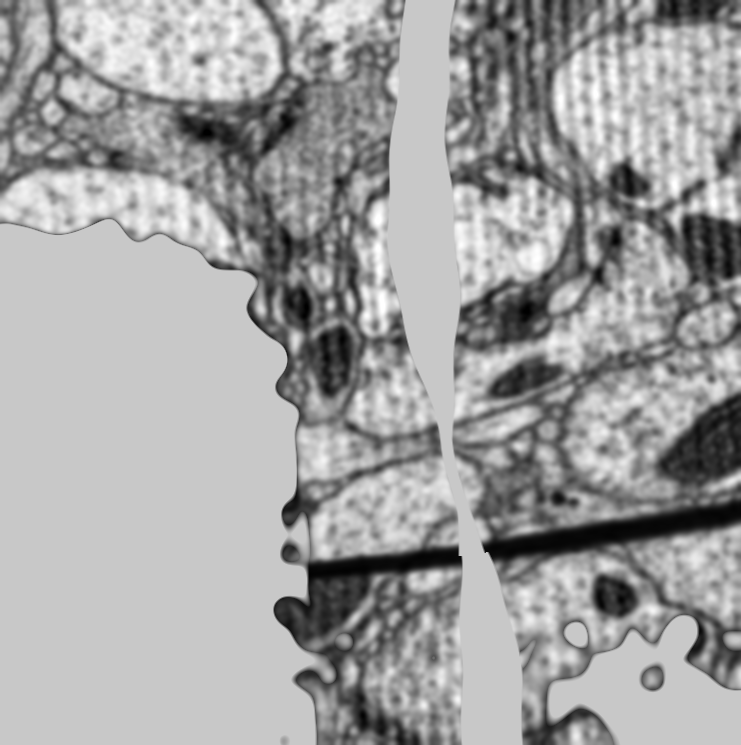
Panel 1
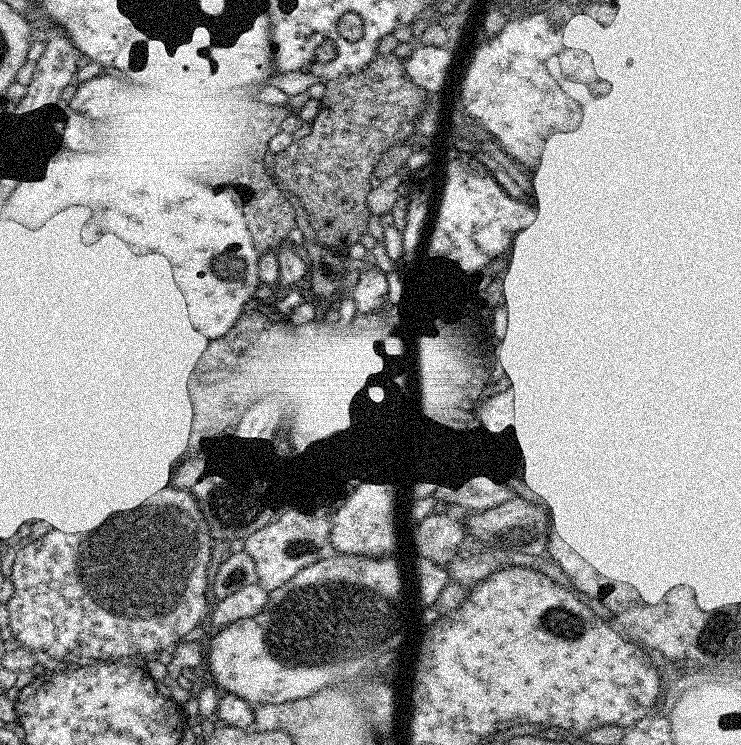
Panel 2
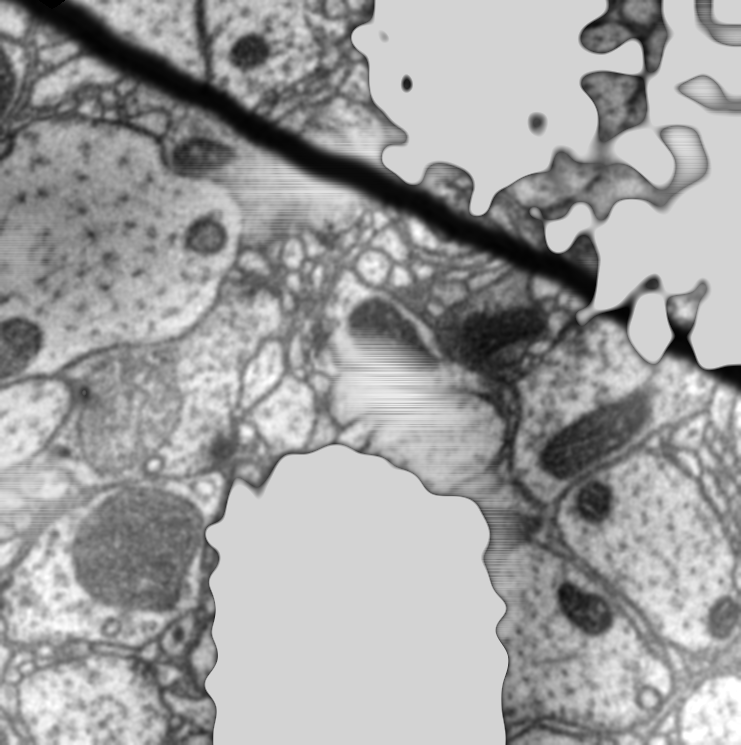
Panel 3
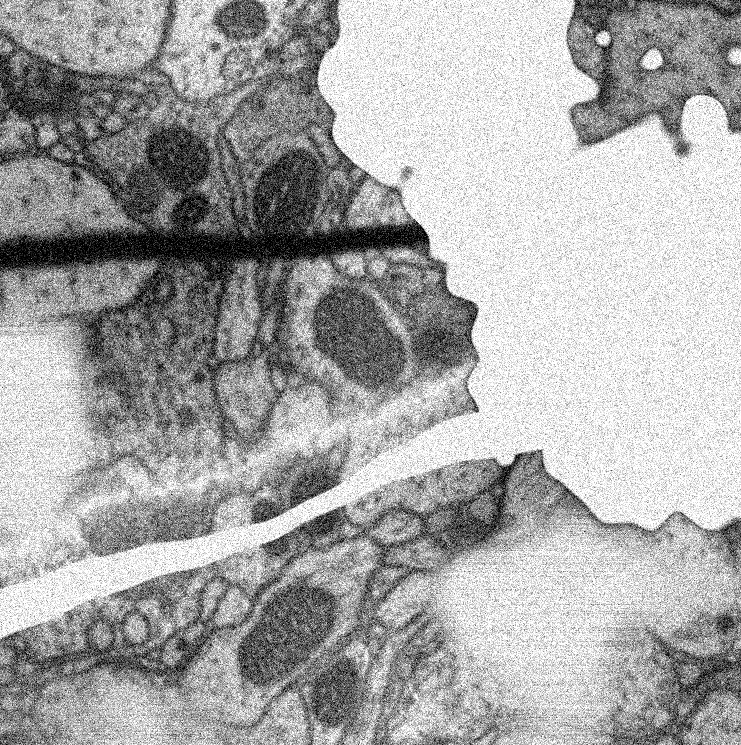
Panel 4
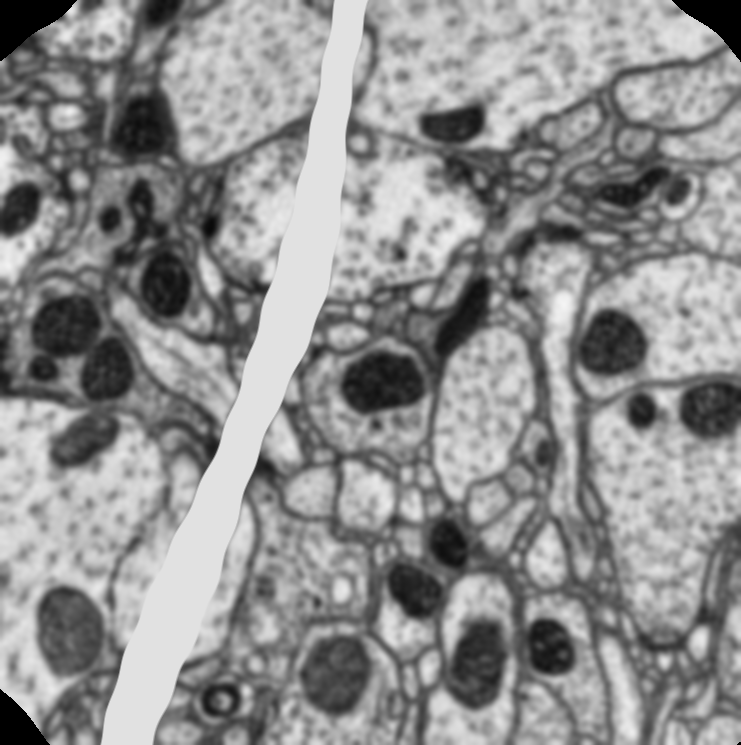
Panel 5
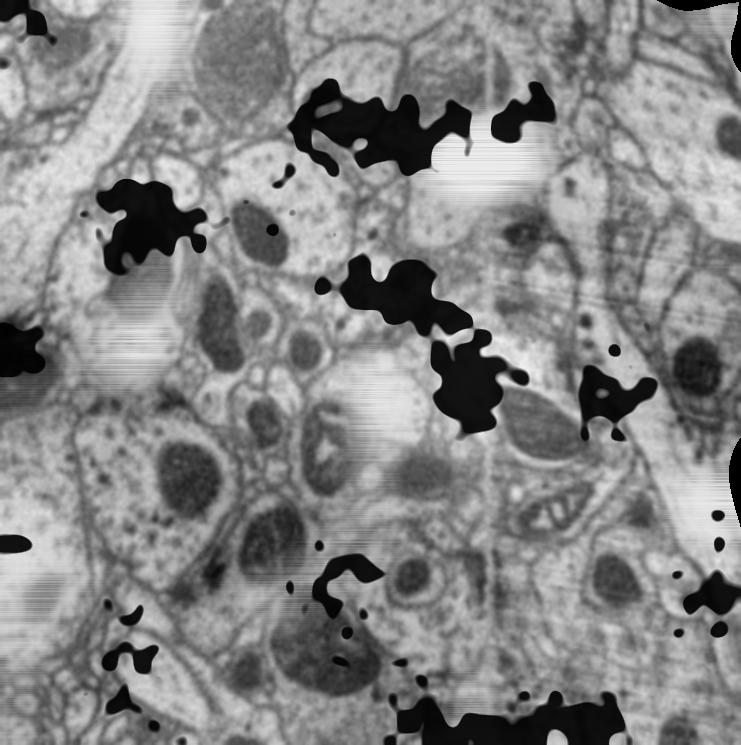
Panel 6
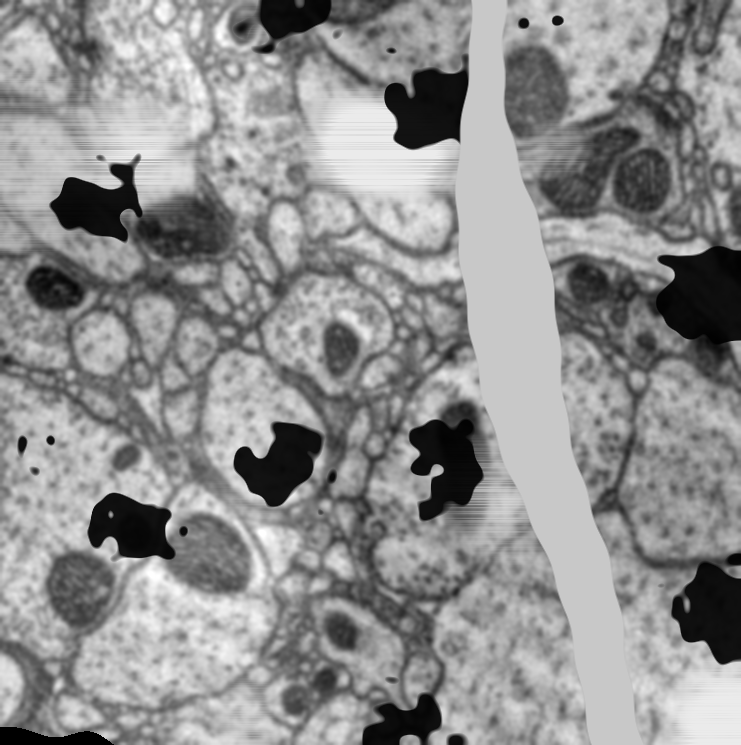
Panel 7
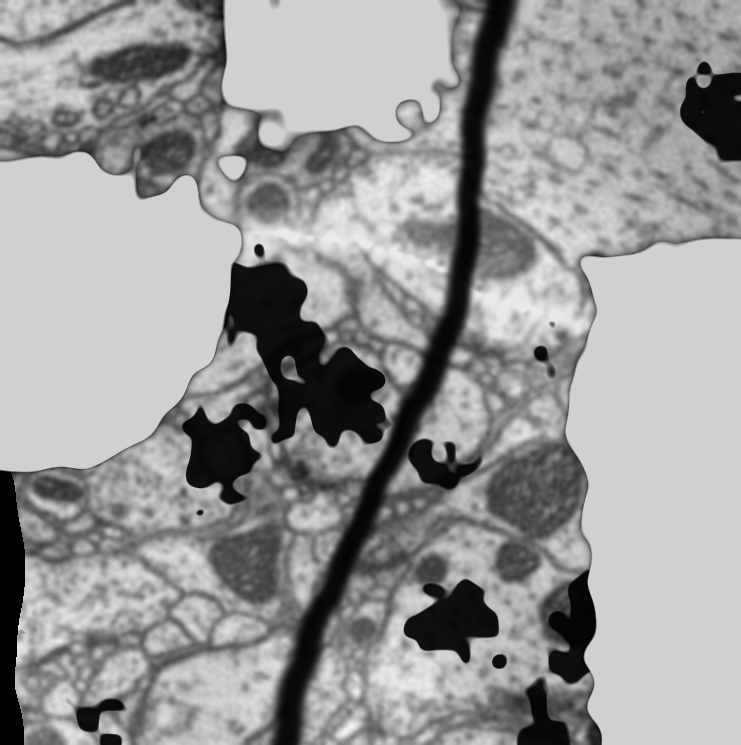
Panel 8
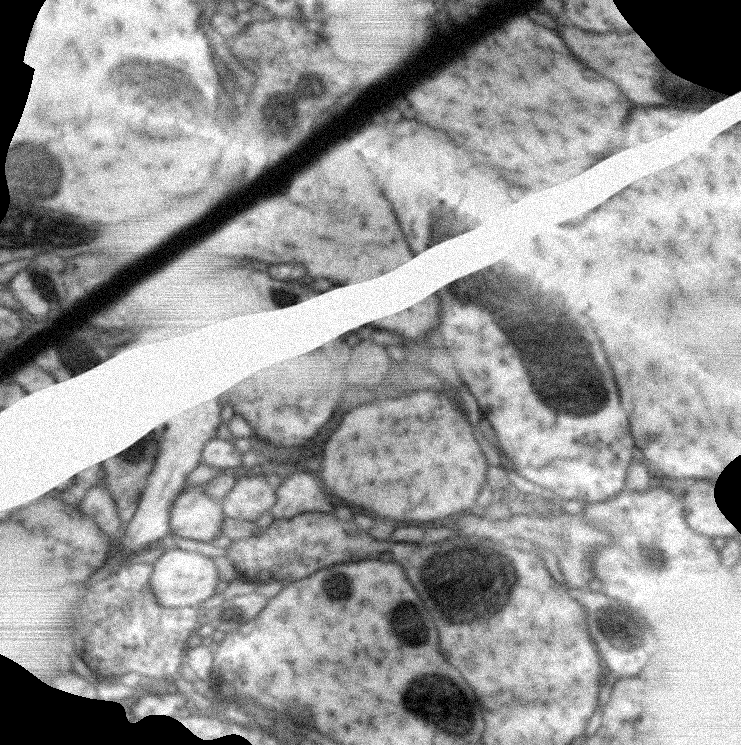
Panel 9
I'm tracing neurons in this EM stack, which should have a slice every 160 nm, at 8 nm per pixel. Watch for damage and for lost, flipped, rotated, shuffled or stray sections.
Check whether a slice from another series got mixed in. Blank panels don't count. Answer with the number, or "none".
6

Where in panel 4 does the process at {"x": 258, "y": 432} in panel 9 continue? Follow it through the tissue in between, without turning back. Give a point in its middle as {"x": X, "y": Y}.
{"x": 347, "y": 336}

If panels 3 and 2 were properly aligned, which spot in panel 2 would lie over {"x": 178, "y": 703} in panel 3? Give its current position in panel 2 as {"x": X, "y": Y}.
{"x": 185, "y": 710}

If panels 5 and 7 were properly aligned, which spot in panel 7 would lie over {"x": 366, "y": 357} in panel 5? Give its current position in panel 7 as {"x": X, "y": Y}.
{"x": 368, "y": 376}

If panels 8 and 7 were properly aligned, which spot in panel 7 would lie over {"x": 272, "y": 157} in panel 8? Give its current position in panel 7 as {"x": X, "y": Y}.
{"x": 626, "y": 271}

